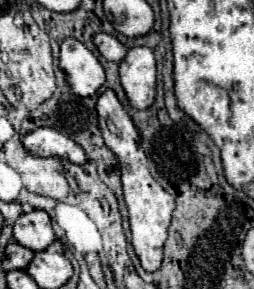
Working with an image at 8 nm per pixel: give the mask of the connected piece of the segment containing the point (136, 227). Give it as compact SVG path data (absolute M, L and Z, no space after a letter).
M106 90L106 92L100 94L98 104L96 104L96 112L98 112L98 124L100 124L100 130L102 130L104 142L114 152L114 156L118 158L118 164L120 164L120 180L122 180L122 188L124 188L124 200L126 200L126 206L128 206L132 248L134 248L136 256L140 258L142 268L146 272L154 272L162 264L162 246L164 246L166 236L168 236L168 226L170 226L170 218L172 218L172 210L174 210L174 200L150 176L146 154L144 154L144 150L140 150L140 144L138 144L140 136L134 128L132 118L126 114L120 100L116 98L114 90Z

